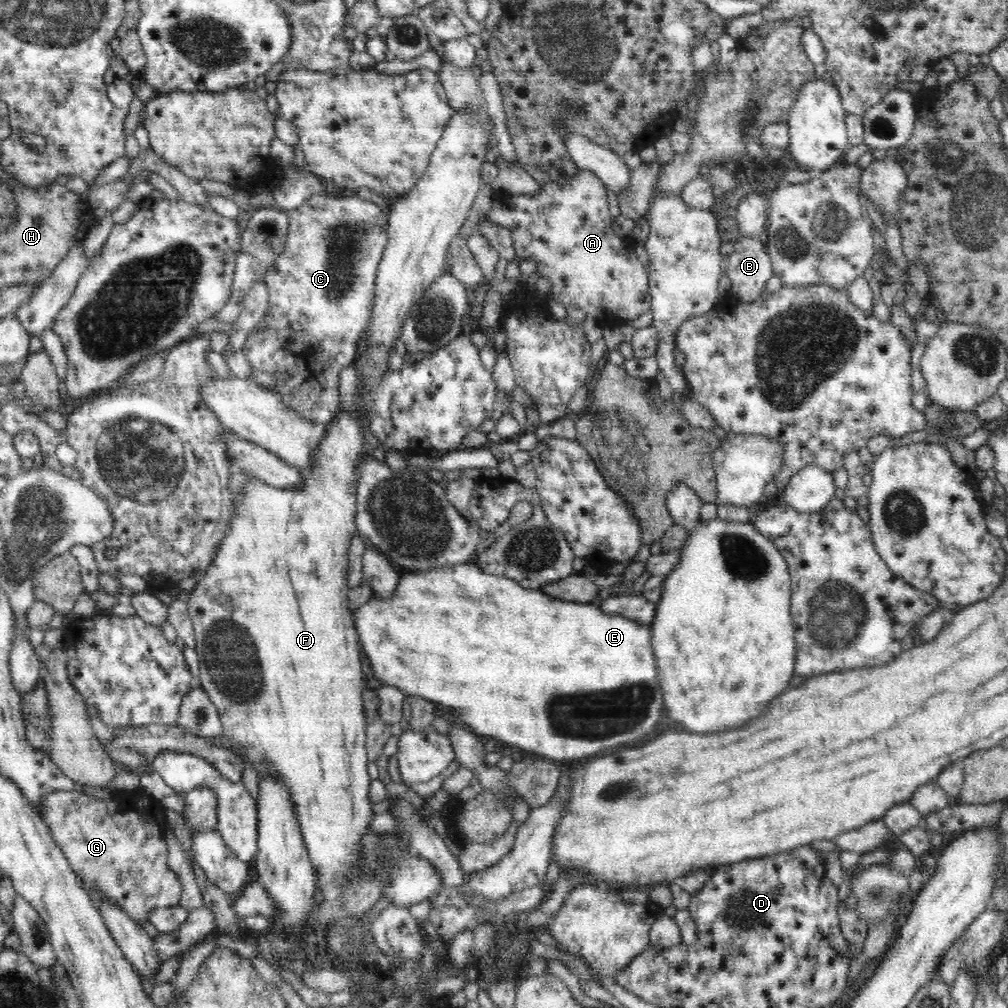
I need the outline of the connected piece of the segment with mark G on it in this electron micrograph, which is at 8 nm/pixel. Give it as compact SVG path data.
M141 788L134 792L120 792L113 799L119 803L119 807L114 814L107 814L104 799L97 799L75 789L54 791L43 796L40 816L88 894L92 887L100 889L104 899L120 905L132 920L142 926L149 921L151 910L176 906L181 899L181 882L167 863L167 844L164 840L168 828L167 809L160 799L146 794Z

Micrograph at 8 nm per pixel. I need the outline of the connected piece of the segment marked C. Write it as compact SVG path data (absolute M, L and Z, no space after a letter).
M314 195L307 198L298 208L287 211L289 218L288 232L286 240L283 244L283 251L275 258L273 262L274 267L268 267L266 270L263 283L268 289L268 310L266 310L262 321L254 323L255 328L249 333L245 340L244 348L242 349L244 355L248 359L252 369L260 372L268 372L270 374L279 374L281 378L271 390L281 396L285 400L288 408L294 409L296 414L299 414L306 420L319 422L327 425L331 423L336 416L337 410L340 408L340 379L338 374L342 372L342 368L350 366L355 360L356 342L360 338L360 334L368 328L368 322L371 319L371 312L373 307L373 300L375 298L375 280L378 272L380 259L383 258L383 250L388 242L388 217L389 214L384 211L382 206L364 200L360 196L328 196L328 195Z

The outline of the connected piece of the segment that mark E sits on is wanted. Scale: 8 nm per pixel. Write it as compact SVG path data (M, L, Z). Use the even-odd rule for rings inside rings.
M470 562L468 564L454 564L452 568L432 568L428 572L400 572L400 578L398 585L396 585L396 590L394 594L388 598L388 600L383 600L383 598L377 598L377 596L372 596L366 604L362 604L358 610L352 612L355 629L357 630L359 636L359 645L361 650L368 656L370 660L370 667L376 675L376 678L382 684L392 685L398 687L400 690L403 690L408 695L414 695L417 697L422 697L428 700L431 700L437 704L443 704L444 706L450 706L457 709L456 718L457 720L469 728L473 733L476 733L483 739L485 738L497 738L505 746L517 746L518 748L534 752L540 756L545 756L550 758L552 761L569 761L569 760L578 760L579 758L584 758L587 756L601 756L602 754L608 754L614 750L620 748L633 747L634 745L644 742L646 734L650 734L654 730L658 720L660 720L660 714L662 712L662 706L664 706L664 698L662 698L662 689L658 686L656 682L658 678L658 671L656 671L656 658L654 656L652 647L651 647L651 628L649 625L640 624L634 620L630 620L628 617L608 614L606 612L600 611L600 608L596 608L590 603L574 603L571 601L562 601L559 599L554 599L553 597L547 596L545 593L542 593L540 590L532 590L528 588L520 587L515 580L506 578L504 576L493 576L492 574L485 574L475 562Z

